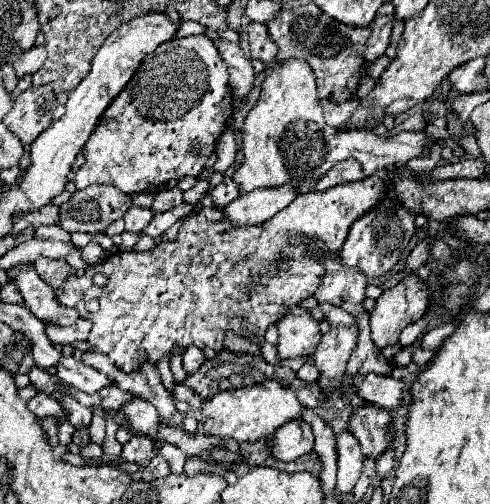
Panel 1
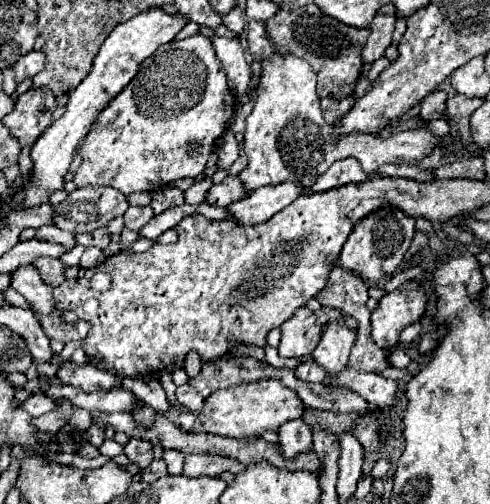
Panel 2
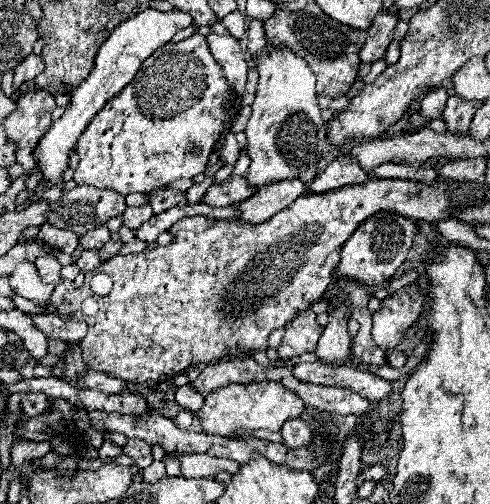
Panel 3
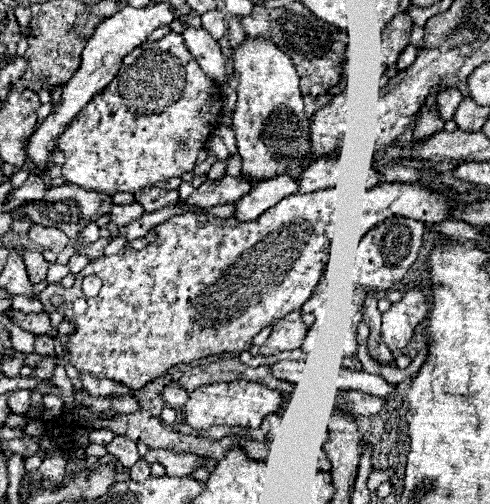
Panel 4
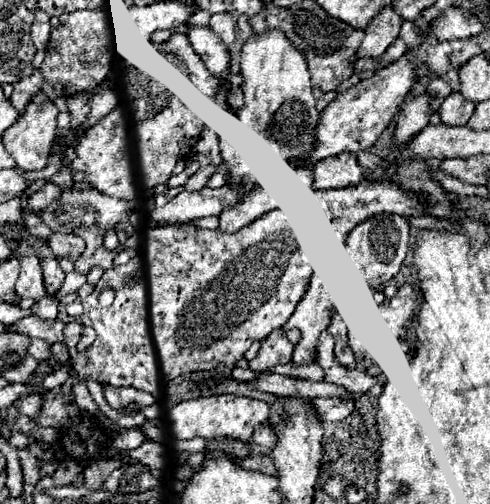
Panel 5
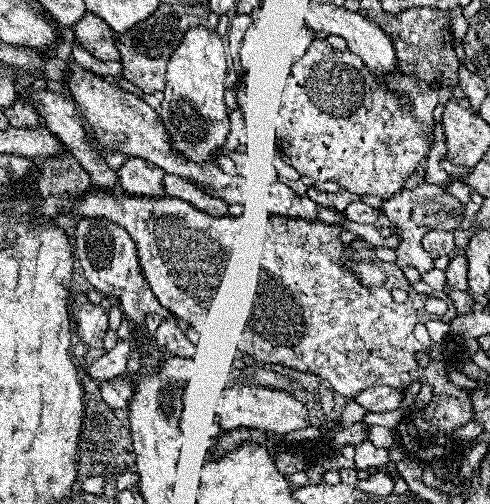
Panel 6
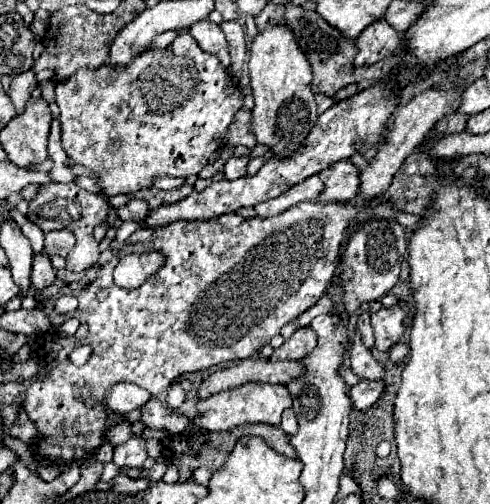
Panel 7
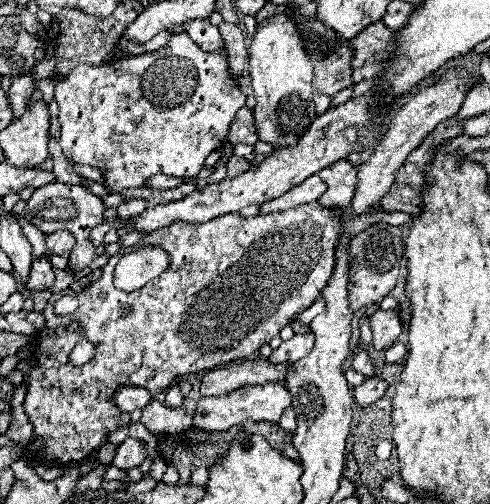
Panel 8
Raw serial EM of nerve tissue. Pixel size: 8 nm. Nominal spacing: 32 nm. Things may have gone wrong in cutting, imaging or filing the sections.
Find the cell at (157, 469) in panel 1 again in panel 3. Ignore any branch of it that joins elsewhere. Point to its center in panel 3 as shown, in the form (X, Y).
(153, 472)

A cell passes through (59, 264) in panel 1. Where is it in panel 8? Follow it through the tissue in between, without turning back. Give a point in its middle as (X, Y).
(42, 278)

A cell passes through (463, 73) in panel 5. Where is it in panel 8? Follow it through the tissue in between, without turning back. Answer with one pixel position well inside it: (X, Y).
(481, 99)

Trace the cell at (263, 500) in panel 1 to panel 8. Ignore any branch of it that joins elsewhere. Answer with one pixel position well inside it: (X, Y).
(254, 490)

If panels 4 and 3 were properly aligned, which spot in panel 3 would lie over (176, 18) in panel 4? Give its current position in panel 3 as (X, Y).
(197, 21)

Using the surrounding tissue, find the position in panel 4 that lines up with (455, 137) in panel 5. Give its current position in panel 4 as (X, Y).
(469, 142)

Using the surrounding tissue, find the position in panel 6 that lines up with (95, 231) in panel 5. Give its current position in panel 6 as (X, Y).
(410, 228)

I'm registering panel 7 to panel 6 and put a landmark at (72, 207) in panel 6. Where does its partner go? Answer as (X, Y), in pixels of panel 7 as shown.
(409, 209)

